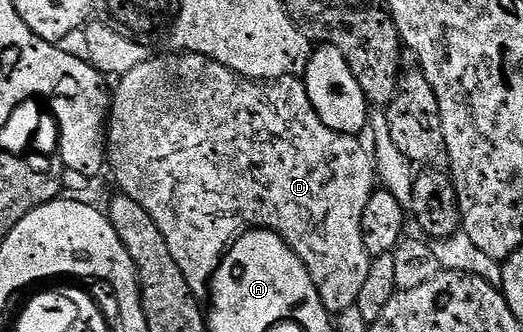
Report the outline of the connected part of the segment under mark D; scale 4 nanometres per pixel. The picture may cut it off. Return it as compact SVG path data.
M169 53L163 58L147 57L144 64L136 64L132 72L117 79L118 87L113 87L110 99L106 149L108 170L109 173L114 173L114 178L118 181L117 189L136 204L140 204L140 208L144 208L144 212L148 212L148 216L156 220L156 228L160 228L160 236L168 240L168 249L172 251L172 257L180 267L188 288L192 288L192 292L200 300L205 299L210 293L210 282L216 268L221 264L230 245L246 231L261 228L276 232L292 248L292 252L300 256L304 268L308 268L308 276L312 276L312 284L316 284L316 292L320 292L324 308L331 316L343 314L348 308L357 306L360 288L364 288L364 279L368 277L368 268L372 261L368 248L364 248L364 236L360 232L364 208L376 189L376 171L371 151L367 147L365 150L355 135L336 132L328 128L324 120L320 120L316 108L312 108L312 100L308 100L306 84L301 77L289 74L283 78L275 78L273 82L259 82L240 76L203 54Z

